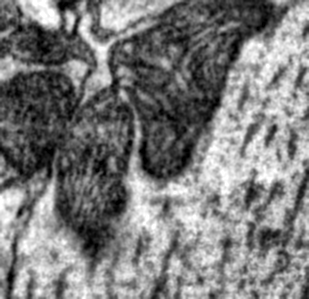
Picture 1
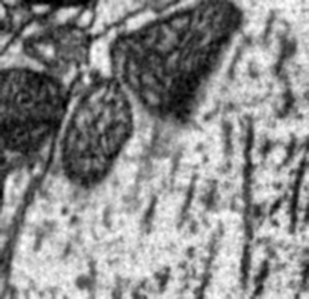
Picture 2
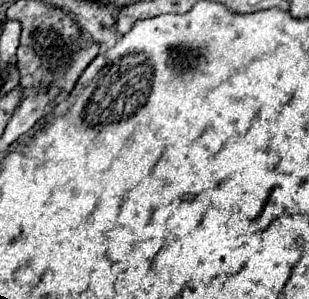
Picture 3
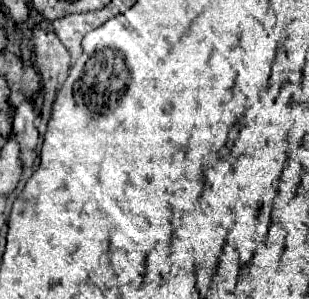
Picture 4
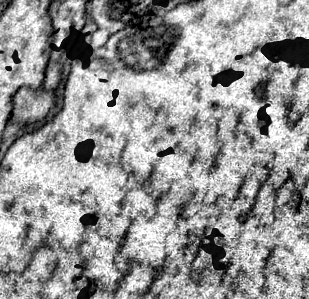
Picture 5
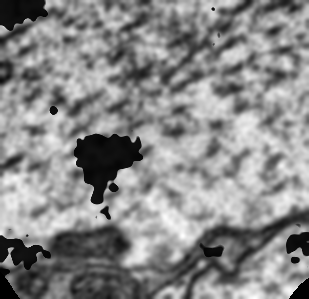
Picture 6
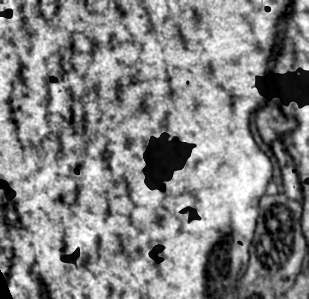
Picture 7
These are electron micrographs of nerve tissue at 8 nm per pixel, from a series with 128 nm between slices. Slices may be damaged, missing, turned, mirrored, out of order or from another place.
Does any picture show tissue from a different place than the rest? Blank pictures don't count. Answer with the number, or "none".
none

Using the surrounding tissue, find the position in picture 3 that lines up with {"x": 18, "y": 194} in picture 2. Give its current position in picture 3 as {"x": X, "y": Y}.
{"x": 11, "y": 139}

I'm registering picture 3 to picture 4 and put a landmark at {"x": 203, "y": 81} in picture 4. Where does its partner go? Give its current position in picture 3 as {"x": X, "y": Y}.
{"x": 225, "y": 104}

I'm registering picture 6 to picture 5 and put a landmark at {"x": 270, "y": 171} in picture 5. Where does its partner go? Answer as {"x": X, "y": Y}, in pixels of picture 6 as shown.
{"x": 64, "y": 74}

